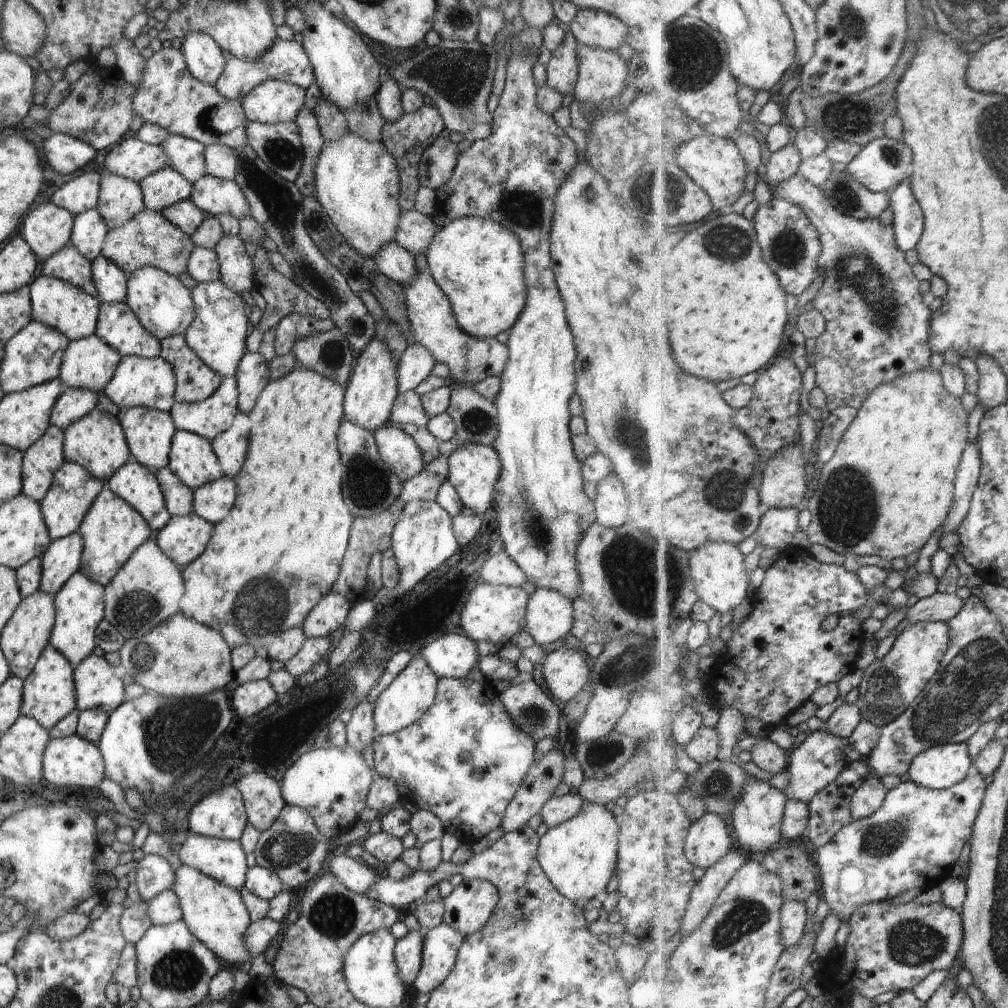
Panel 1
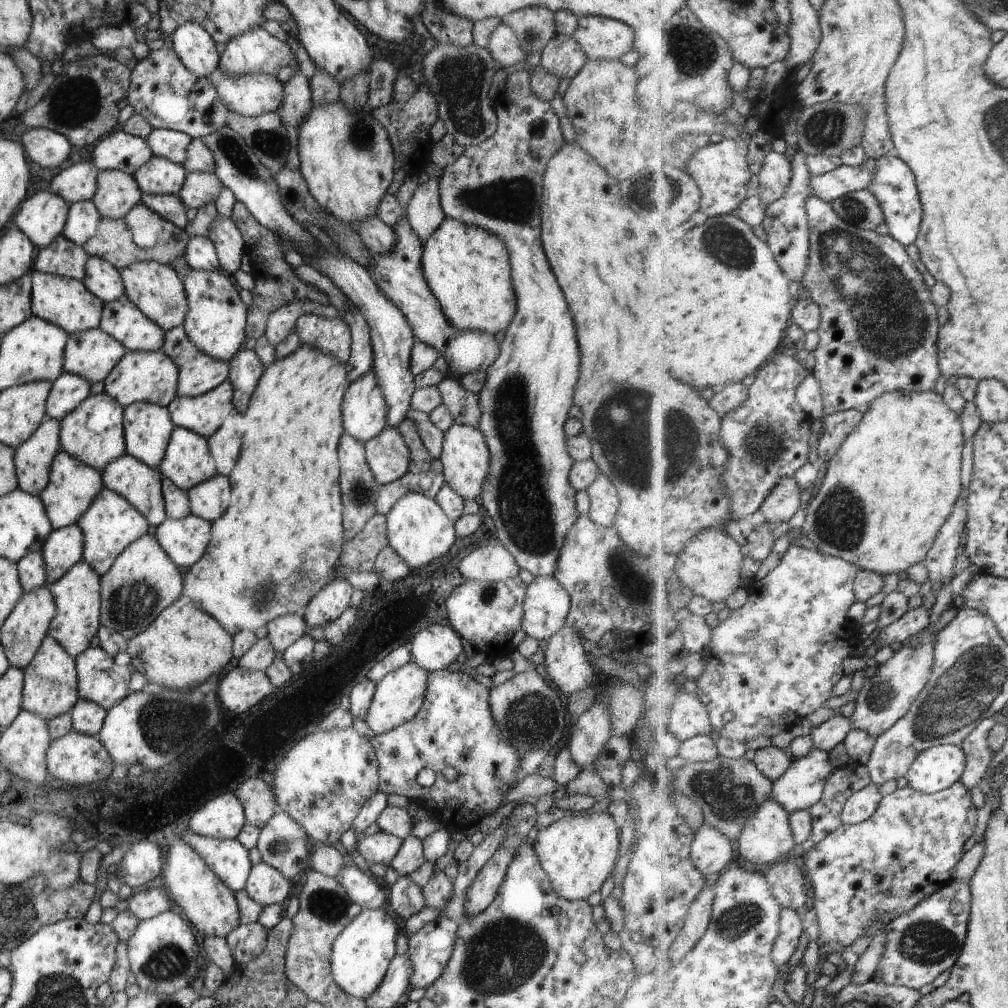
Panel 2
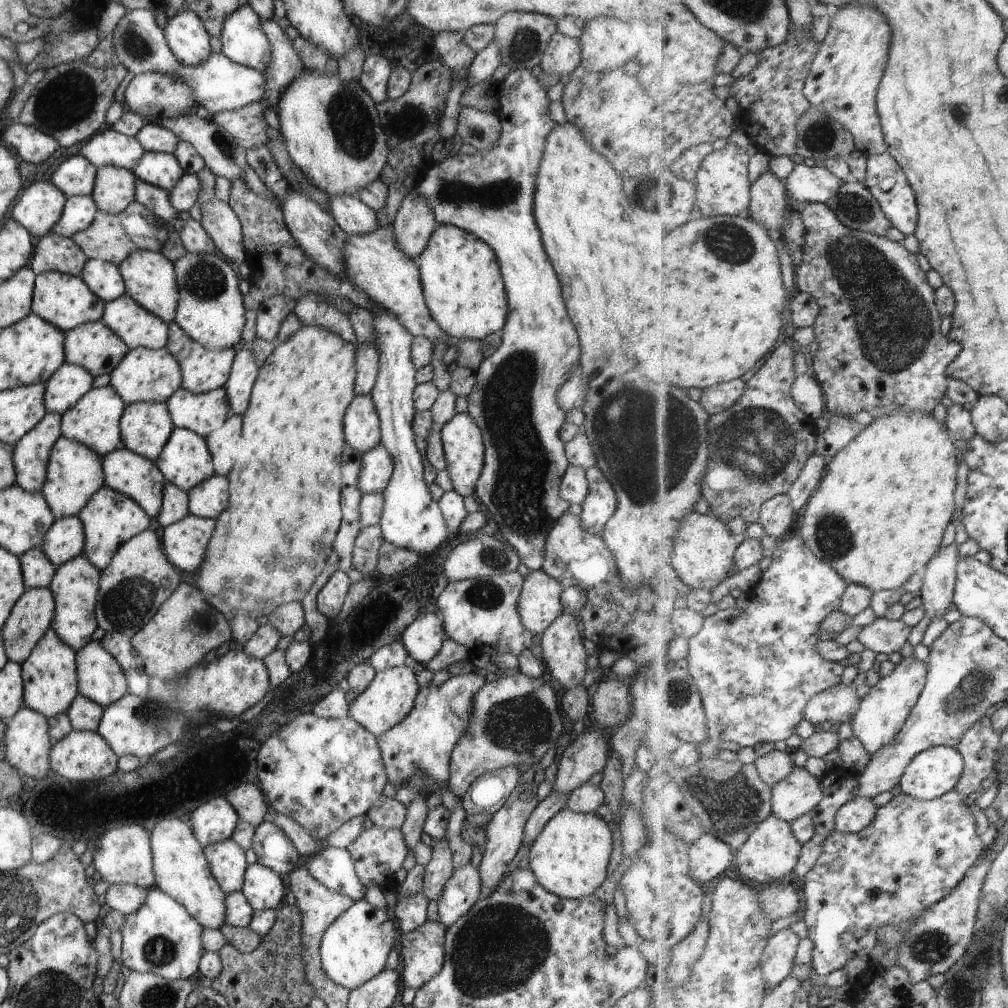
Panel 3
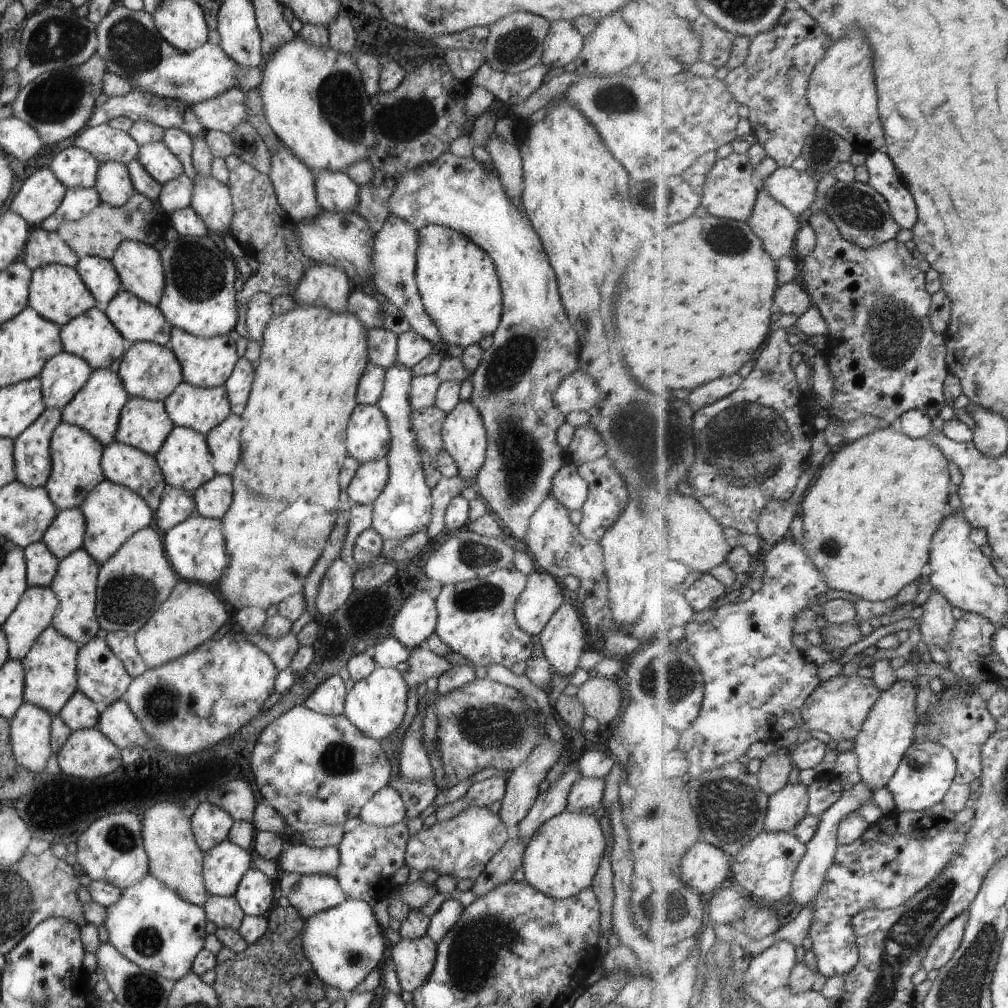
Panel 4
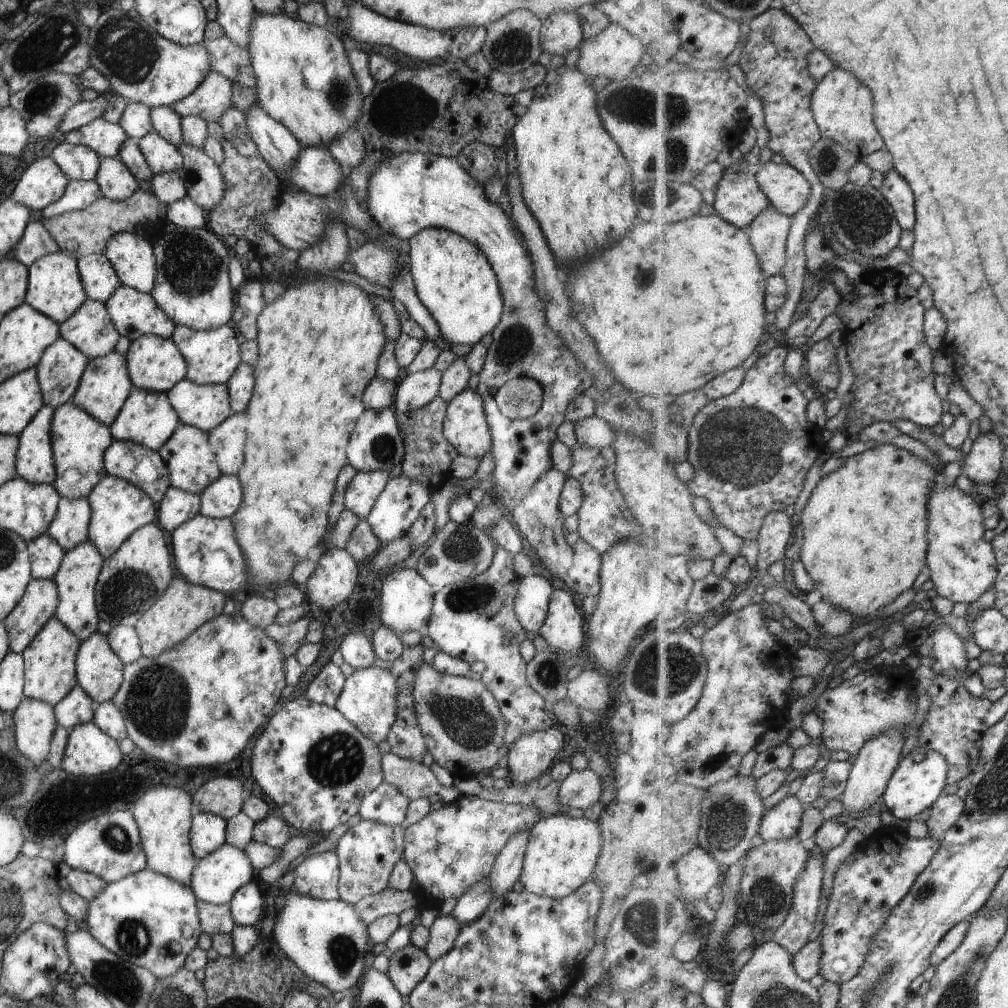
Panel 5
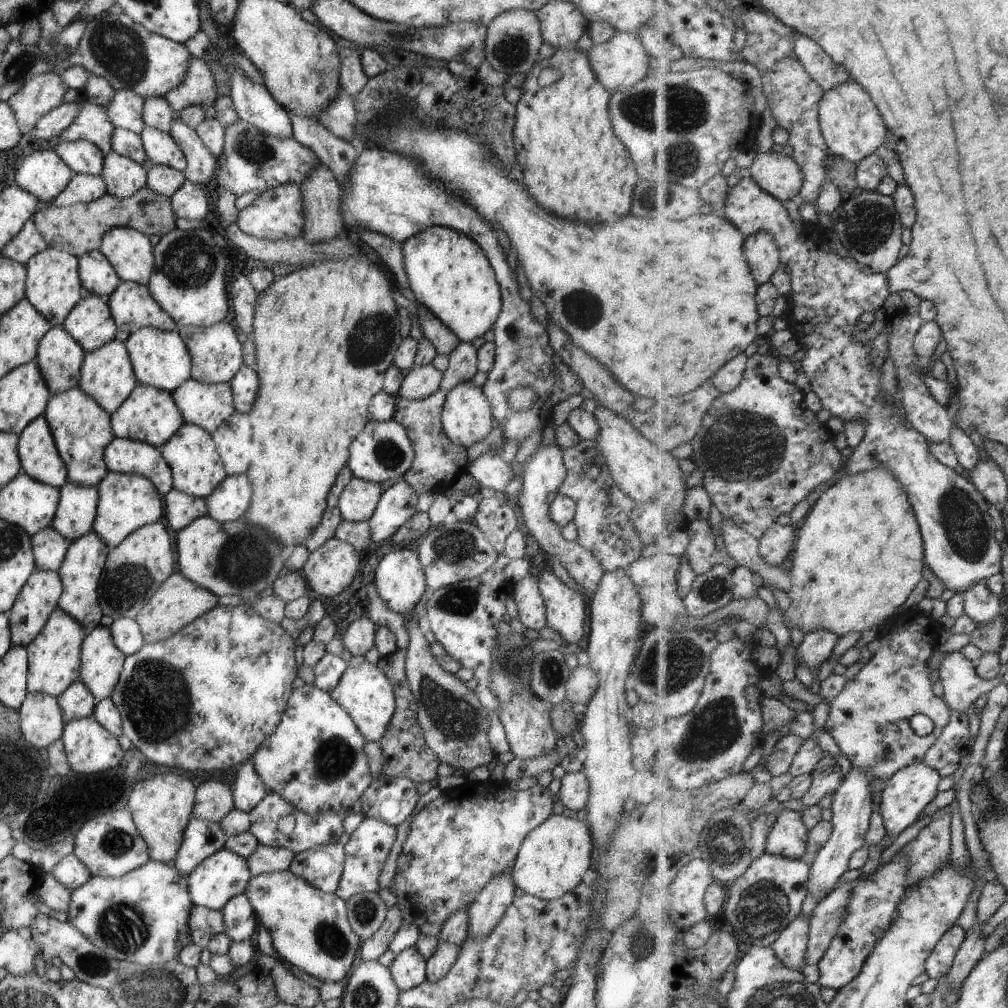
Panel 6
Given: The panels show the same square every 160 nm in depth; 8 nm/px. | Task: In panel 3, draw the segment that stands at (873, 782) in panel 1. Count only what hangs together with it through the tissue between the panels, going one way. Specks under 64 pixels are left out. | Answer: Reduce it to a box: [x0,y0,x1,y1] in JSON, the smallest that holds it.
[836,797,878,833]

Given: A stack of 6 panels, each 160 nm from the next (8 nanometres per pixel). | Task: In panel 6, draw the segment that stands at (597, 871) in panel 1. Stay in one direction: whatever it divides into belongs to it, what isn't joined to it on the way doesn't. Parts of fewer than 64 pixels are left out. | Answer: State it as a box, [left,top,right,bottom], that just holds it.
[509,815,591,900]

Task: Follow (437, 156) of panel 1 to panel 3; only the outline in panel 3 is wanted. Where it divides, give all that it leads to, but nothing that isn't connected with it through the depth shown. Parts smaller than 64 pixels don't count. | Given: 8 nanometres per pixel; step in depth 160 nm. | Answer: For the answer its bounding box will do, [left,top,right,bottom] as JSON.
[390,189,437,259]

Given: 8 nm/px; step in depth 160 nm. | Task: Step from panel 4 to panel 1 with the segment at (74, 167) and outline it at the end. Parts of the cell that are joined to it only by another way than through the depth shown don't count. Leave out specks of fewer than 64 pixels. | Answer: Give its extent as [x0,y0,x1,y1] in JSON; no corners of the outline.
[49,172,101,215]

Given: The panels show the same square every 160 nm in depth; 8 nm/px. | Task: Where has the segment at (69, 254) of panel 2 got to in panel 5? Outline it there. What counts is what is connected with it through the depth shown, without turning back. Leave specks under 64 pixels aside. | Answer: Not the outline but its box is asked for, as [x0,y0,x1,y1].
[9,221,58,267]

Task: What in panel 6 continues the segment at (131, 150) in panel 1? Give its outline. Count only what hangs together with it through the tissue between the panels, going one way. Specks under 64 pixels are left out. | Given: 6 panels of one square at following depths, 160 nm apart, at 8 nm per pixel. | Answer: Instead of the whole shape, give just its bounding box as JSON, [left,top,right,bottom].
[60,99,113,152]

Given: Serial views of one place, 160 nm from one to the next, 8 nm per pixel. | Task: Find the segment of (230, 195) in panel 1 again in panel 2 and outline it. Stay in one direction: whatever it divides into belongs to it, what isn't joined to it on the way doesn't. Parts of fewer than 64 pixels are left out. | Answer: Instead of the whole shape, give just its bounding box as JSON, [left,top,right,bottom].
[177,171,225,208]

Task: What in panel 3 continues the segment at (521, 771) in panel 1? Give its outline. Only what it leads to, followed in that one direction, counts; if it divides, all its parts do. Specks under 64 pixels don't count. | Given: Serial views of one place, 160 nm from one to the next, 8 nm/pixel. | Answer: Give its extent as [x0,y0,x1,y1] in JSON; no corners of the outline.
[376,671,484,790]

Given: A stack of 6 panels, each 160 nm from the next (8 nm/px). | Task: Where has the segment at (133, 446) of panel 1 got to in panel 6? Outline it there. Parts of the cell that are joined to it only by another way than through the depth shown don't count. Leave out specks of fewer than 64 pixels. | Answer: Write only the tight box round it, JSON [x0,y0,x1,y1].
[110,383,183,448]

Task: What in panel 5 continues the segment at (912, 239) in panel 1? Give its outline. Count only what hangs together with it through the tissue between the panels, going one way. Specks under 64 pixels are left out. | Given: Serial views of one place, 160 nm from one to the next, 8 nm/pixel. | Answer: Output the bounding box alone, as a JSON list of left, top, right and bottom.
[880,170,917,231]

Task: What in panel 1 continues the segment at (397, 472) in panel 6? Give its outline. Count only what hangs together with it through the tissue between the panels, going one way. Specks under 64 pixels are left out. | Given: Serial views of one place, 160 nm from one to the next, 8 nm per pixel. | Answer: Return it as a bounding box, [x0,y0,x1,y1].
[342,337,397,432]

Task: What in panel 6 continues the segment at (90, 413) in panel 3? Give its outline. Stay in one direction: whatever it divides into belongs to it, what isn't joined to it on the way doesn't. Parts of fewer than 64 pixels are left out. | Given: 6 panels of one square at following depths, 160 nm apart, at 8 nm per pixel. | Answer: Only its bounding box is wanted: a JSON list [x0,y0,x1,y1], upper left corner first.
[77,339,137,414]

